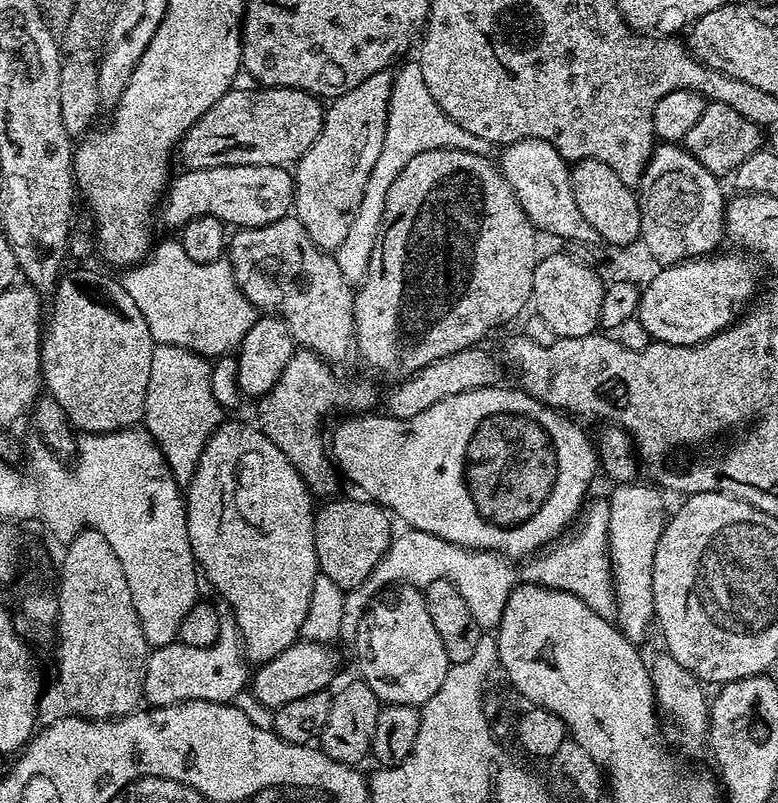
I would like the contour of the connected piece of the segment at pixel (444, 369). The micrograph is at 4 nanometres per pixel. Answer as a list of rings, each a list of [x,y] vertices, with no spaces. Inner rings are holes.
[[[484,346],[463,348],[461,352],[438,358],[430,362],[430,366],[419,368],[413,376],[401,379],[397,383],[400,385],[388,396],[387,415],[399,420],[409,420],[414,418],[414,414],[422,414],[422,410],[430,410],[430,406],[434,406],[434,402],[442,402],[442,398],[450,398],[466,390],[499,385],[503,381],[500,379],[504,376],[505,368],[505,365],[501,364],[484,349]]]

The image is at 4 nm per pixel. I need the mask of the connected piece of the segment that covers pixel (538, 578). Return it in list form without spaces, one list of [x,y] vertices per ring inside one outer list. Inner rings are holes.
[[[601,496],[585,505],[580,518],[580,528],[555,541],[538,559],[531,576],[535,583],[545,588],[562,589],[586,602],[600,616],[611,617],[615,613],[615,585],[612,583],[611,560],[608,557],[608,532],[610,504]]]

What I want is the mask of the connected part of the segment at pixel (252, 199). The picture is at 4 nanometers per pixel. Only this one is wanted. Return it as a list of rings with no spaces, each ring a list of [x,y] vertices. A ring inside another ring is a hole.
[[[214,166],[206,170],[184,170],[181,176],[173,175],[158,208],[159,219],[164,219],[168,228],[180,230],[184,224],[199,216],[213,216],[225,226],[257,228],[270,222],[278,222],[293,211],[296,198],[296,181],[287,167],[278,166]]]

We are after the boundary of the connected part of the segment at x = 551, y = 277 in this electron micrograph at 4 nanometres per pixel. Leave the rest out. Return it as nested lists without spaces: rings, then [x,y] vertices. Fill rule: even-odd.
[[[552,252],[549,256],[541,255],[536,261],[536,269],[534,270],[534,290],[532,291],[531,303],[534,305],[535,315],[542,318],[542,322],[546,322],[546,326],[550,326],[550,330],[554,330],[557,338],[565,336],[566,338],[582,338],[583,336],[593,335],[600,328],[599,315],[602,312],[602,298],[604,294],[605,283],[601,280],[599,271],[594,267],[587,268],[580,260],[575,260],[572,256],[567,256],[564,252]]]

